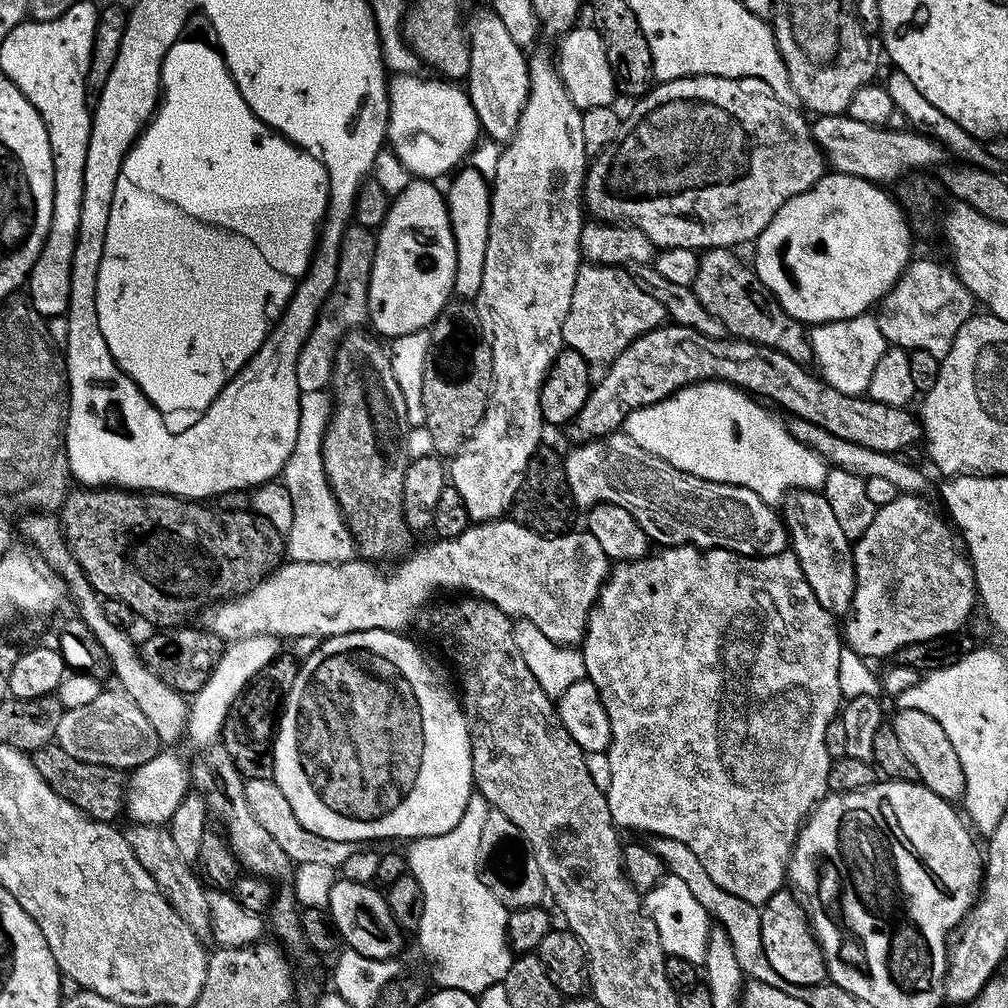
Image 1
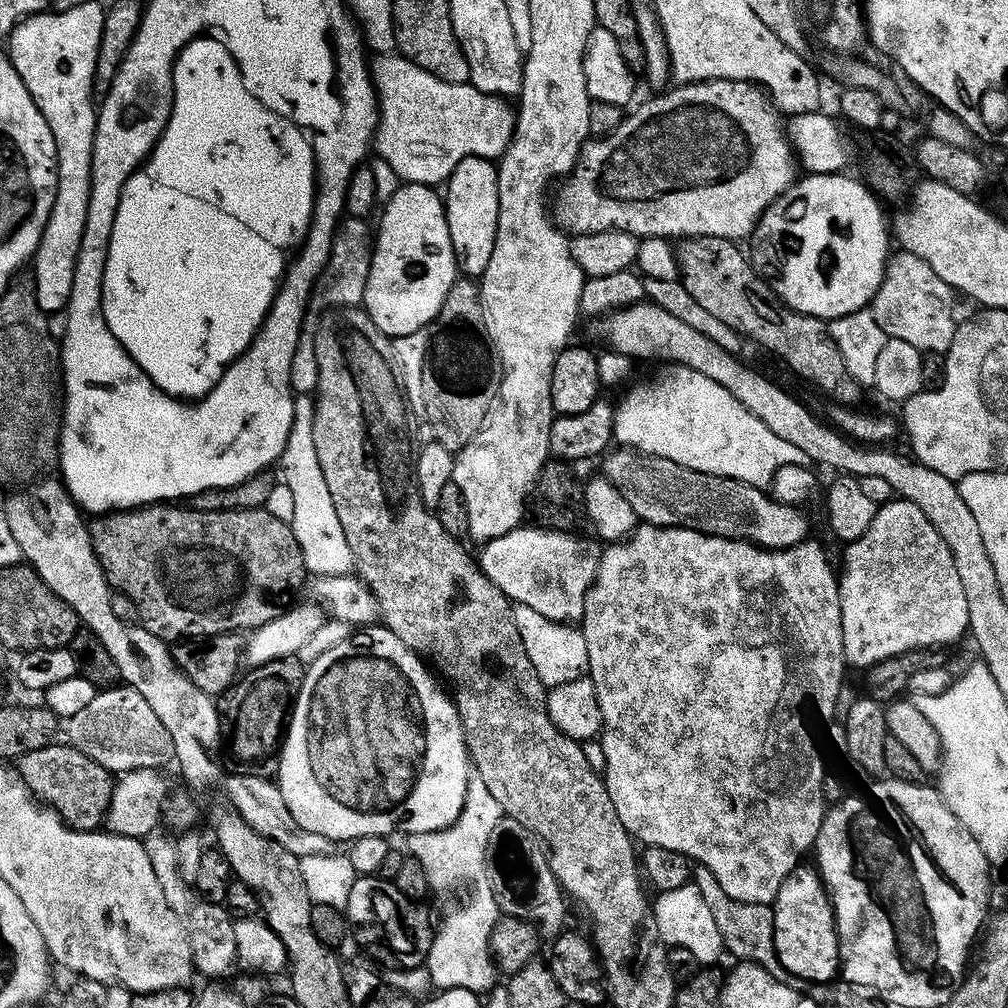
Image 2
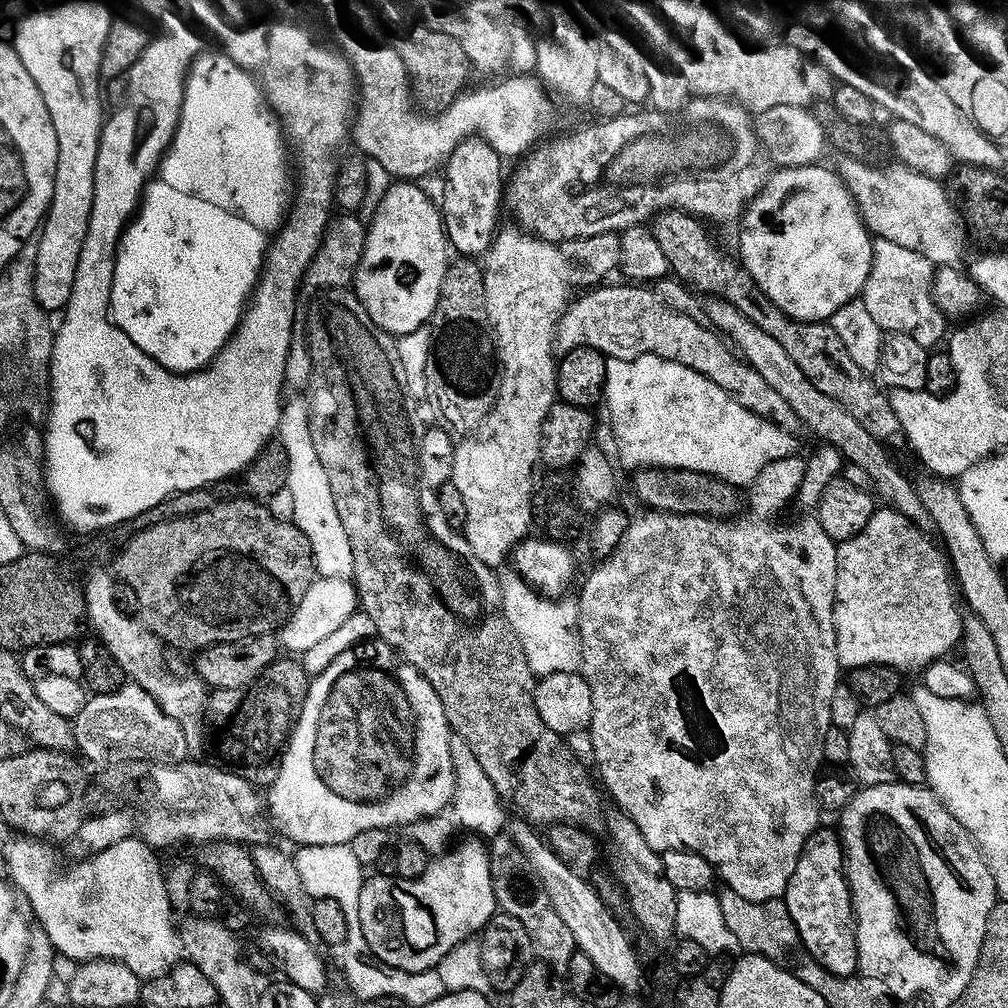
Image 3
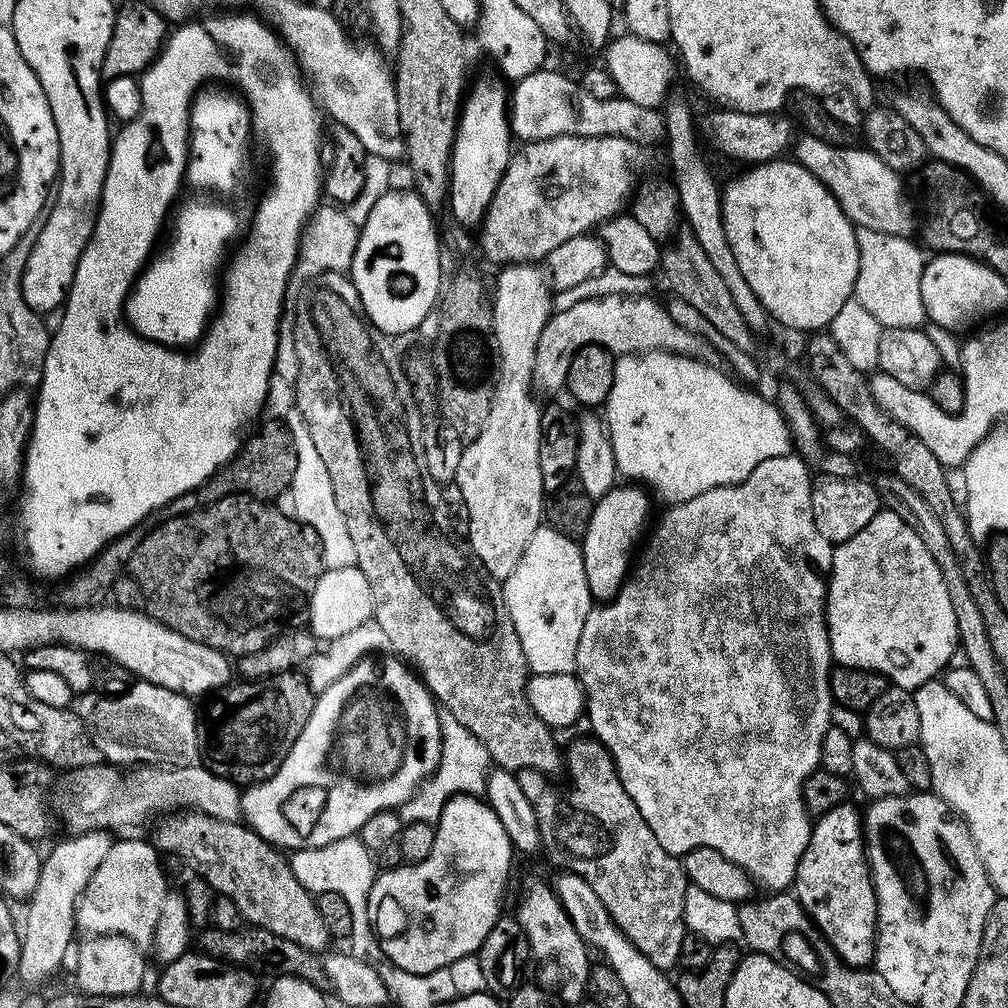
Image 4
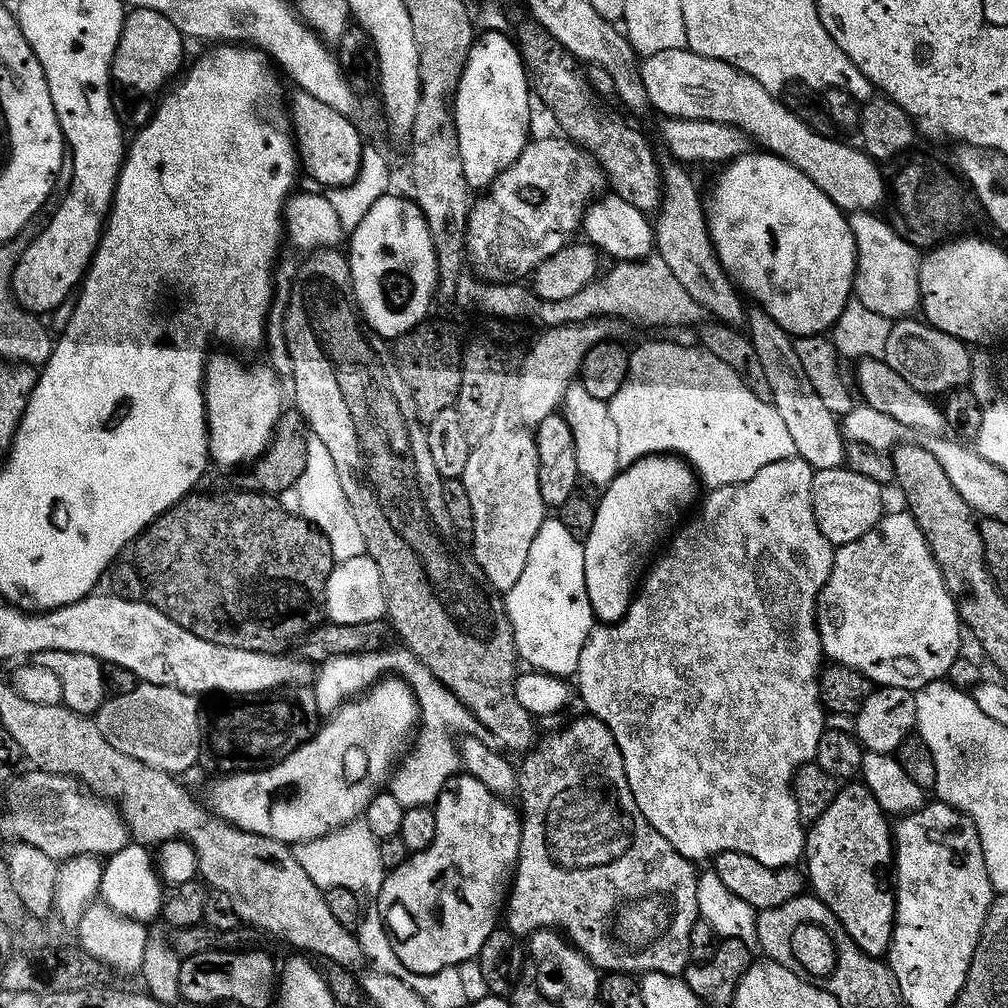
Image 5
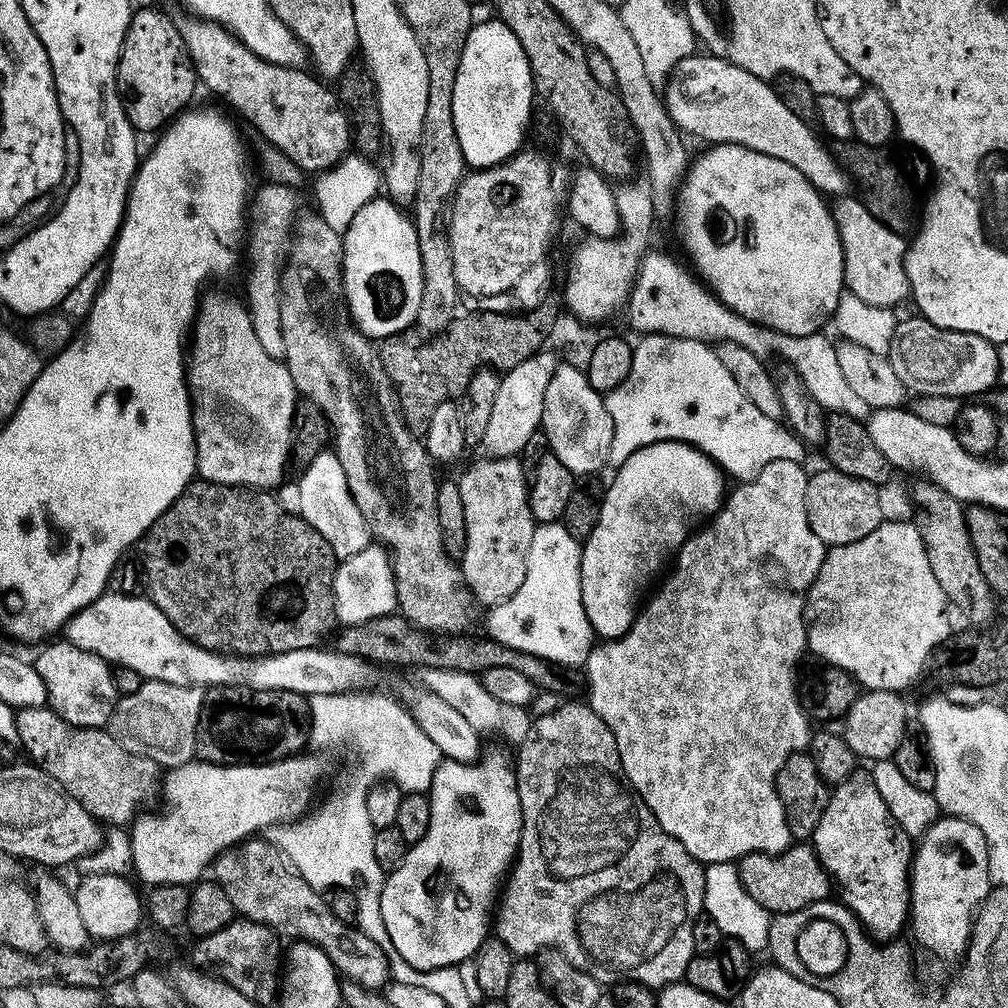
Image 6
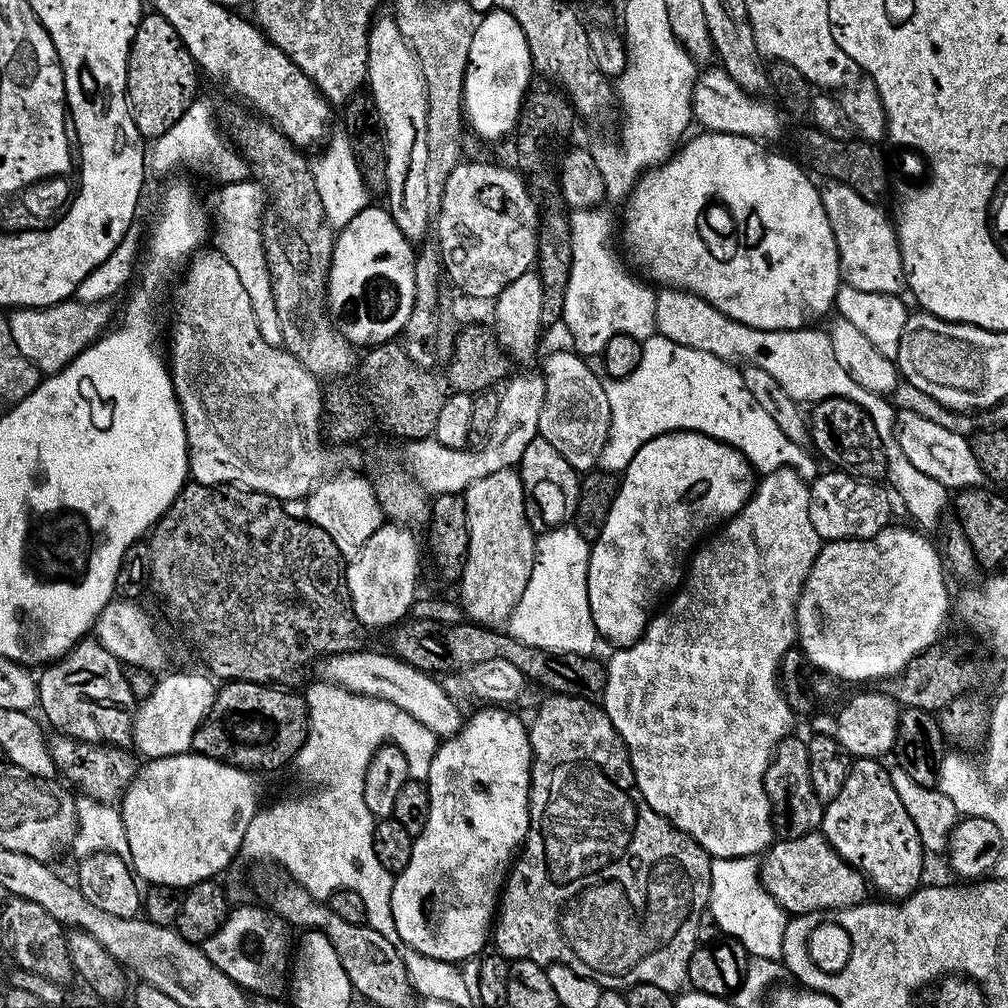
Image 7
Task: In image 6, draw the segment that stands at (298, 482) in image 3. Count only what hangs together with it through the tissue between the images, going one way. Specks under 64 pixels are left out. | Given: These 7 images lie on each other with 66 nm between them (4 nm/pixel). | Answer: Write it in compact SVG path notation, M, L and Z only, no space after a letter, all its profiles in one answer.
M323 450L309 461L300 474L298 515L306 522L310 522L310 526L314 526L314 530L318 530L318 534L322 534L326 542L330 542L337 558L345 560L368 547L370 543L368 523L366 518L362 518L362 510L358 510L350 494L346 470L342 470L342 462L338 462L335 451Z

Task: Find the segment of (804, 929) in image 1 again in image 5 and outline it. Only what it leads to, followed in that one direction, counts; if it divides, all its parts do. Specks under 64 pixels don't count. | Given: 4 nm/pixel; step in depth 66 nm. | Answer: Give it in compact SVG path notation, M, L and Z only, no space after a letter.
M848 782L826 806L817 820L811 821L804 841L802 864L806 869L806 884L811 895L816 896L838 918L838 922L850 934L854 943L867 956L883 957L892 941L892 923L896 917L896 902L891 887L880 885L880 871L894 860L894 832L889 817L878 806L870 790L862 782Z

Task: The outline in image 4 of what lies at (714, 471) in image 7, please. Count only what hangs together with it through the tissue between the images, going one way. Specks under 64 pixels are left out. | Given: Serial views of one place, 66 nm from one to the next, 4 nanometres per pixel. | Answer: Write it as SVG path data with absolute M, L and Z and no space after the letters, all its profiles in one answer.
M613 486L605 496L595 501L590 526L582 541L586 582L597 601L607 602L615 598L624 584L634 560L632 547L648 520L648 496L640 486L620 488Z

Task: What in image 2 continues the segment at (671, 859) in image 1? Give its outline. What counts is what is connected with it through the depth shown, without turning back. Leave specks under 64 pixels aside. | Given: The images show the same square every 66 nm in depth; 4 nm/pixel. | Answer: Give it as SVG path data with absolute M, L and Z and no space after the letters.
M699 866L691 869L691 879L696 888L706 898L706 906L710 906L710 914L714 914L714 922L718 922L718 934L722 934L727 955L737 961L752 960L763 968L771 969L777 963L774 946L774 926L772 925L772 910L767 904L754 902L738 902L718 886L718 878L710 874L710 870Z

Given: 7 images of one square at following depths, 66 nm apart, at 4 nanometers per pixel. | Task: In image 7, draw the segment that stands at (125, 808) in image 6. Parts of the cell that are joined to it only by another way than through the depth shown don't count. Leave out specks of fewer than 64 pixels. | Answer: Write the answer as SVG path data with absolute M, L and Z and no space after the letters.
M57 732L53 733L48 741L51 758L57 771L76 784L80 788L79 791L100 802L115 803L139 772L140 764L137 757L123 747L106 743L80 742Z

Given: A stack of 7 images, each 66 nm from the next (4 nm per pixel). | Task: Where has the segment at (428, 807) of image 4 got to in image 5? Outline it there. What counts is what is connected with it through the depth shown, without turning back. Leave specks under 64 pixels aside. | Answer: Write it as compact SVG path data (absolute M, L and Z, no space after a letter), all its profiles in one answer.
M443 694L437 698L434 704L434 712L430 713L428 718L423 719L424 736L417 746L416 750L407 758L404 768L400 767L395 771L394 780L402 784L402 790L400 790L401 803L404 807L413 808L418 805L433 805L437 797L440 796L441 790L445 787L448 781L459 771L461 767L461 758L456 740L452 738L452 728L459 734L477 735L481 731L480 724L477 723L475 716L472 712L469 712L463 704L460 703L455 697L448 694Z

